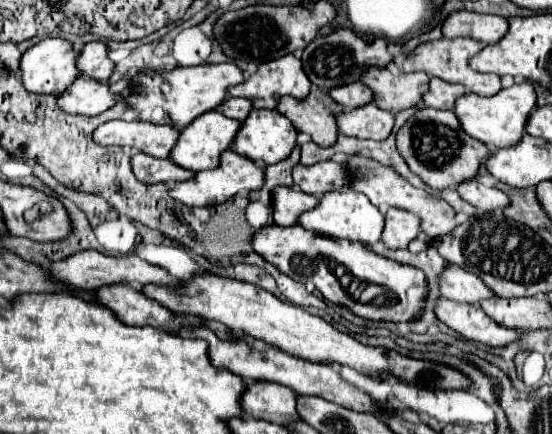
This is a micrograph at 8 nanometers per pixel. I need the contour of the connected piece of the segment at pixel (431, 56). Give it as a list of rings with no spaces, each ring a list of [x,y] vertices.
[[[440,38],[440,40],[434,40],[434,42],[424,42],[420,44],[414,52],[406,54],[406,56],[396,56],[394,58],[394,64],[402,70],[402,72],[426,72],[430,76],[436,76],[444,82],[450,82],[450,84],[462,84],[468,88],[468,92],[474,92],[478,96],[494,96],[496,92],[502,90],[502,80],[500,76],[496,74],[482,74],[482,72],[476,72],[470,68],[468,60],[472,56],[476,56],[476,52],[480,52],[484,46],[478,42],[478,40],[472,40],[472,38]]]

